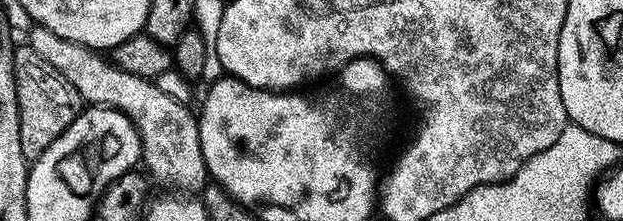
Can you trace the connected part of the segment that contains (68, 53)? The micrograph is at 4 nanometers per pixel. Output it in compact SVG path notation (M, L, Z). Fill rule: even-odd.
M40 26L30 27L27 35L27 44L34 48L35 54L39 54L43 62L55 66L55 70L59 70L59 74L63 74L63 78L67 78L75 90L79 90L86 105L117 108L136 126L141 139L143 168L154 181L157 179L169 187L166 189L181 194L202 191L207 184L207 176L197 129L198 117L194 113L192 116L171 93L164 92L160 83L127 74L127 70L119 70L112 59L105 57L104 60L100 51L67 38L59 38L59 34Z

